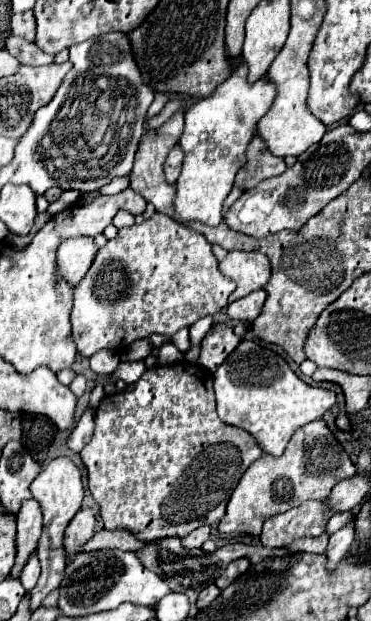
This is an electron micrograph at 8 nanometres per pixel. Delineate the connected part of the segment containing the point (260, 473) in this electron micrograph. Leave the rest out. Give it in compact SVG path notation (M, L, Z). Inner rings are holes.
M323 419L311 421L295 431L285 453L281 457L271 457L263 453L241 477L235 487L227 513L219 523L221 533L249 533L259 535L263 521L285 513L287 509L303 503L305 499L325 499L337 481L355 475L355 465L349 455L335 439L331 429Z

